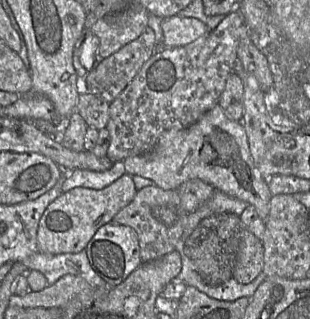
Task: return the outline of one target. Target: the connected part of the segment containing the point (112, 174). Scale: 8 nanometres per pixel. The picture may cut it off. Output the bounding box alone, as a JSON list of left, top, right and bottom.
[62,161,126,193]

